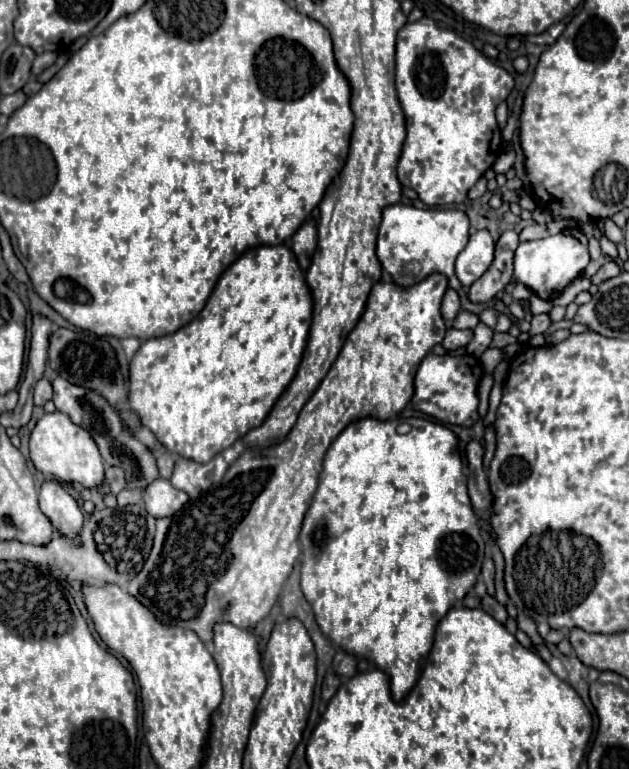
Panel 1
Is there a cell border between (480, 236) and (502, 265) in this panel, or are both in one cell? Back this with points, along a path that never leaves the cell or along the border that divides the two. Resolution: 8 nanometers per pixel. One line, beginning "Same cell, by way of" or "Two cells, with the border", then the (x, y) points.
Two cells, with the border (467, 289), (491, 267), (496, 241)

